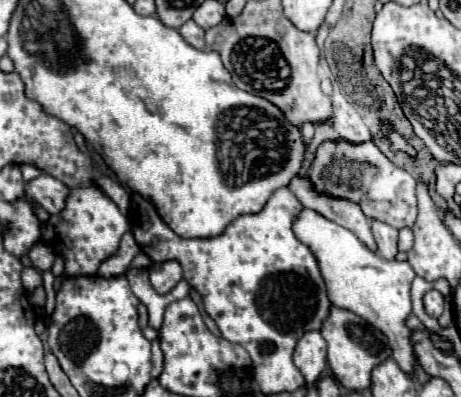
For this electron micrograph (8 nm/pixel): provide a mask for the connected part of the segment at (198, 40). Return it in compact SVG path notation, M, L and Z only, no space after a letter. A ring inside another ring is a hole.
M192 19L186 21L178 31L180 31L180 35L182 35L192 47L196 47L196 49L204 49L204 29L198 27Z

